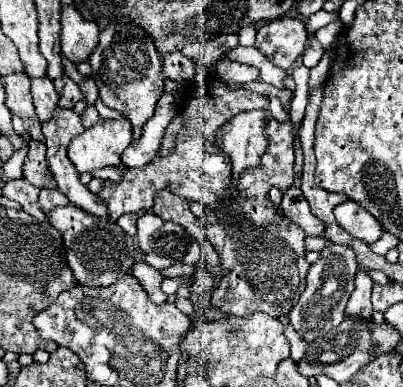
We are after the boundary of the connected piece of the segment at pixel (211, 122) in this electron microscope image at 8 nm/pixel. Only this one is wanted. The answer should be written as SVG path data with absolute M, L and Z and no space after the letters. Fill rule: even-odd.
M213 82L199 92L187 92L185 106L181 110L187 122L177 136L175 150L167 158L157 156L145 168L127 168L119 182L105 180L97 196L107 206L109 220L113 222L129 212L151 210L161 190L201 202L209 220L209 226L205 226L207 238L215 246L223 268L223 278L211 294L211 304L231 316L251 316L255 312L269 314L271 318L287 316L305 290L305 276L311 266L305 260L303 230L283 218L279 206L273 206L269 200L269 188L275 186L285 192L295 180L293 124L291 120L279 122L271 116L269 98L243 88L229 90L223 82ZM257 108L267 112L267 152L261 158L261 166L251 170L251 184L233 184L231 160L215 144L215 132L235 114Z

